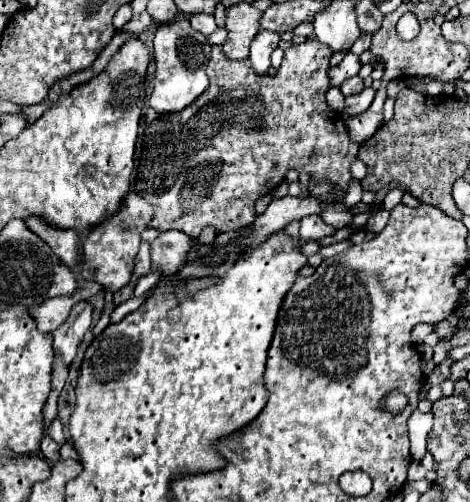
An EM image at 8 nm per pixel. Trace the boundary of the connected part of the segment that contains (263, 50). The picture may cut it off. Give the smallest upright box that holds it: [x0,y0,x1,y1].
[250,29,280,75]

